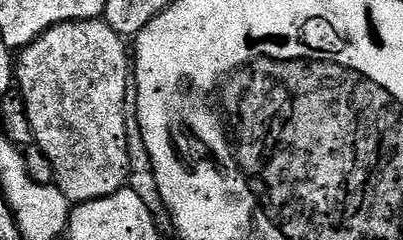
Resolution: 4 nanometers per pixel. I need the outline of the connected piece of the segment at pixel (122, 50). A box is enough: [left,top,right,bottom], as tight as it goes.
[16,18,132,205]

